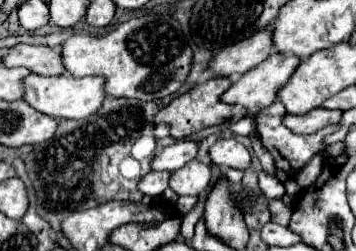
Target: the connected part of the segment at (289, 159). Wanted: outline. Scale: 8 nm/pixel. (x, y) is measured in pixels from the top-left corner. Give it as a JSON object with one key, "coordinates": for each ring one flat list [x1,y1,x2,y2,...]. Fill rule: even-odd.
{"coordinates":[[276,101,276,103,272,103,270,107,266,107,266,109,260,111,256,123,258,123,258,133,260,133,260,137,262,137,262,143,264,143,264,147,272,153,272,157,274,157,274,161,276,161,276,167,282,169,290,179,294,179,294,177,300,173,300,169,312,161,314,155,318,155,318,153,324,151,324,137,330,135,330,133,334,133,334,131,338,131,340,125,328,125,328,127,324,127,324,129,312,133,312,135,296,135,296,133,288,131,288,129,282,125,282,117,284,117,284,115,286,115,284,105,282,105,280,101]]}

